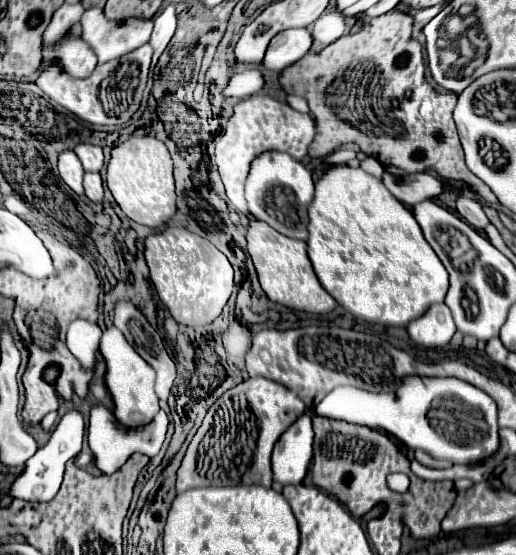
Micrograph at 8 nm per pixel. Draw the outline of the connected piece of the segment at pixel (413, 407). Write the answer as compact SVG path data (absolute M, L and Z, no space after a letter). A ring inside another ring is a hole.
M408 375L392 393L336 387L316 405L316 413L346 423L366 425L370 429L382 429L410 449L422 449L436 459L448 459L452 463L478 463L494 455L500 447L494 399L482 389L456 377ZM446 397L454 397L458 403L446 405Z

